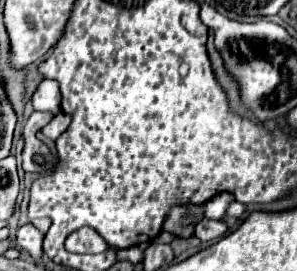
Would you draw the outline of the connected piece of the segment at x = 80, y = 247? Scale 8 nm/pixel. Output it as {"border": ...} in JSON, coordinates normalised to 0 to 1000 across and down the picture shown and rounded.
{"border":[[[283,834],[269,849],[249,849],[222,878],[222,923],[249,930],[249,937],[337,937],[357,915],[364,908],[330,871],[330,856],[316,856],[316,841],[296,841],[296,834]]]}

